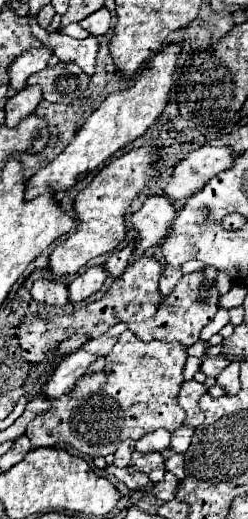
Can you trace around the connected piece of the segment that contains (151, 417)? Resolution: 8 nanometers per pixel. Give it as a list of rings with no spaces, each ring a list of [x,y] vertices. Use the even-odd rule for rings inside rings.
[[[125,331],[111,353],[105,357],[105,369],[81,377],[69,395],[53,401],[53,407],[35,417],[25,435],[31,447],[71,445],[91,457],[105,457],[117,451],[123,439],[141,439],[155,429],[175,431],[185,421],[185,411],[177,403],[183,379],[187,349],[181,343],[139,341],[131,331]]]

